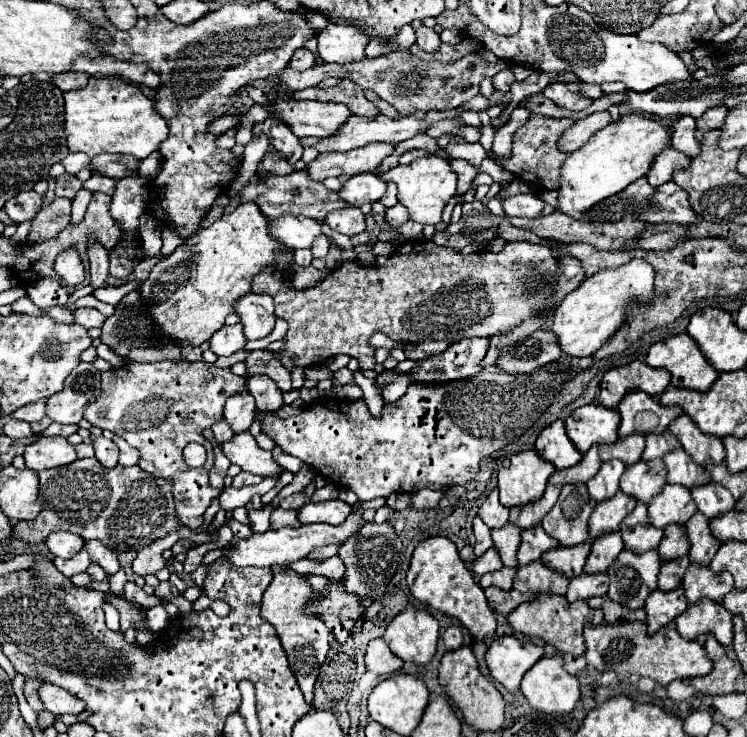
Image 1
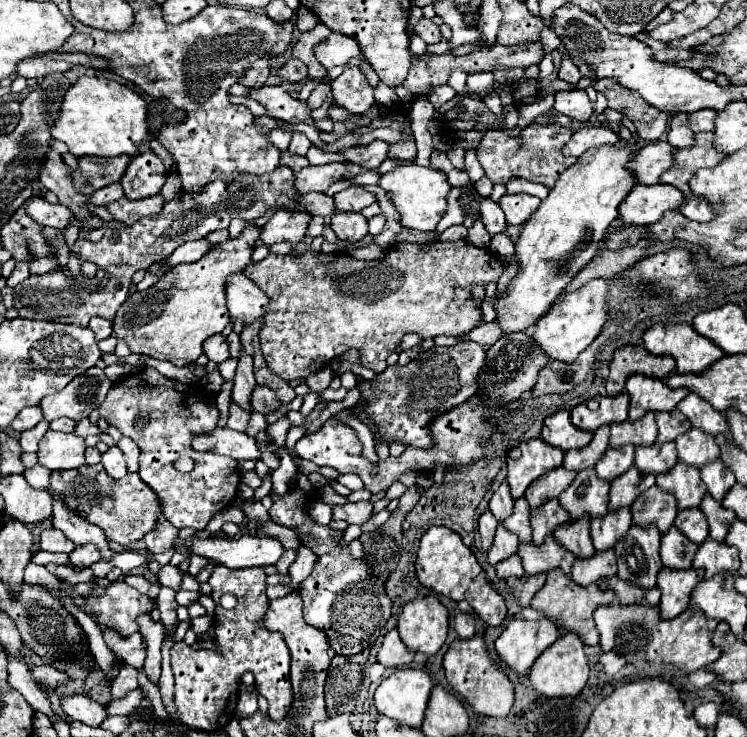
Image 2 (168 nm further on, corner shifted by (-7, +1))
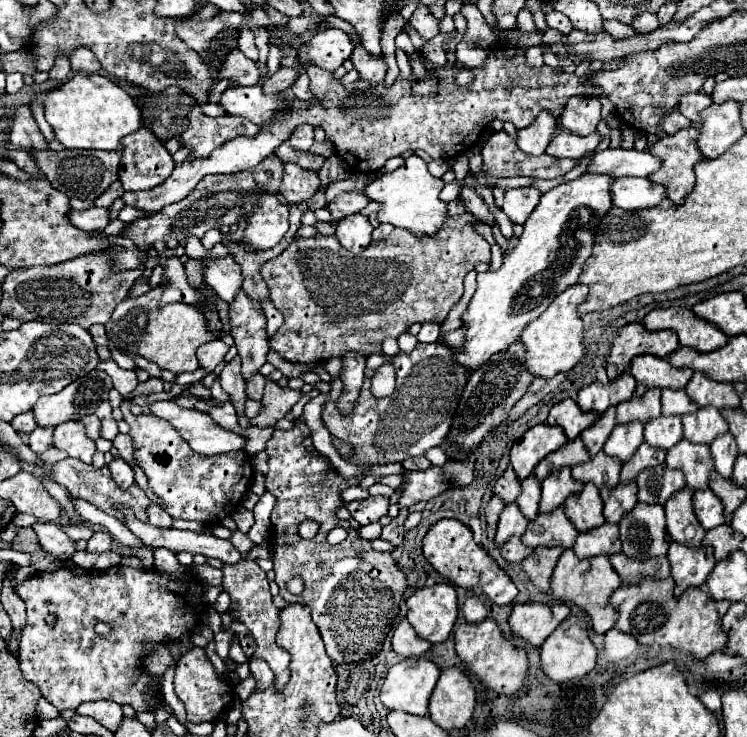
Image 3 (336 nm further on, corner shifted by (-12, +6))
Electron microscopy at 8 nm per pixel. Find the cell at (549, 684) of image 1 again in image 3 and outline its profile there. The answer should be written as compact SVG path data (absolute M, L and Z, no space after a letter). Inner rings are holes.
M568 617L564 621L564 625L560 625L540 647L540 661L542 661L544 675L556 683L586 677L596 665L596 647L592 645L592 641L588 637L586 619L584 617Z

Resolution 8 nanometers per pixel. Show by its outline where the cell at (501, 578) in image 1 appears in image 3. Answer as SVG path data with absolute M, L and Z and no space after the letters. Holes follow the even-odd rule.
M512 537L512 539L500 549L500 553L502 553L502 557L504 557L508 563L522 563L532 551L526 549L518 537Z

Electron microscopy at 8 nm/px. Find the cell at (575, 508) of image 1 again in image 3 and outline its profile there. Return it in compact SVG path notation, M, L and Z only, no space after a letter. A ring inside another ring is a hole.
M600 451L596 457L588 459L582 465L572 467L572 479L584 483L594 483L596 487L614 487L618 485L618 475L620 475L620 467L622 463L614 457L604 455L604 451Z

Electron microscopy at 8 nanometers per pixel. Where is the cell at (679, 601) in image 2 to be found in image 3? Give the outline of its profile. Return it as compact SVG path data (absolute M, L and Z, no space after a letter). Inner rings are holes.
M670 543L668 559L674 579L674 595L680 597L690 587L702 587L712 567L716 565L712 549L690 549L678 543Z

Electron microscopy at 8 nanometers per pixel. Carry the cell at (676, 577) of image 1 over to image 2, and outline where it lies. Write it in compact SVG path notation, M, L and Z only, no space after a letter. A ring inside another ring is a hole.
M671 526L661 536L661 560L667 568L675 568L675 570L691 568L697 548L699 546L695 542L691 542L687 536L679 534L679 530L675 526Z

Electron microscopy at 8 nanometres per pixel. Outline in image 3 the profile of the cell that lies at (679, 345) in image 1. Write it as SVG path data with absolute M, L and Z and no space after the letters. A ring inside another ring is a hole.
M682 307L650 311L644 317L644 327L648 331L670 329L678 335L682 347L696 349L698 353L716 351L728 341L728 337L718 327L714 327L704 319L698 319L692 309L682 309Z

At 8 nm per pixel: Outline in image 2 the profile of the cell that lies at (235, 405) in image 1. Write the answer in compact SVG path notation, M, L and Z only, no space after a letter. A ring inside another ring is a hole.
M241 350L239 356L239 366L233 378L233 392L231 398L245 410L251 410L249 398L251 398L251 390L255 388L255 374L253 374L253 358Z

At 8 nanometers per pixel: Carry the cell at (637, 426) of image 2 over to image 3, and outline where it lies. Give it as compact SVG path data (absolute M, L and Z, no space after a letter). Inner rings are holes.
M650 389L644 397L632 397L626 403L620 403L616 407L616 419L618 423L626 425L632 421L648 423L650 419L660 417L660 389Z

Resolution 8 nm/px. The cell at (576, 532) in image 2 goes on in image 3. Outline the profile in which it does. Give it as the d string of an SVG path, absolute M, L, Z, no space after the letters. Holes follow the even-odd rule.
M592 483L584 485L580 495L568 497L568 501L564 503L564 511L570 519L570 523L580 533L586 533L586 531L592 531L592 529L604 525L600 493L598 493L598 487Z

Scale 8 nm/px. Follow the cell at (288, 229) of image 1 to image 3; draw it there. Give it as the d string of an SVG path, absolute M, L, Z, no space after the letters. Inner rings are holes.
M264 193L254 213L248 217L248 227L242 239L254 249L272 249L284 239L288 229L288 207L282 205L274 195Z

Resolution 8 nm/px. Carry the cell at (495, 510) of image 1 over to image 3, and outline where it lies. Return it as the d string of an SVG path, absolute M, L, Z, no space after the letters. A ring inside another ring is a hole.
M512 467L506 469L506 473L496 481L494 485L494 495L500 497L506 505L514 503L516 497L520 495L520 481L516 477L516 473L512 471Z

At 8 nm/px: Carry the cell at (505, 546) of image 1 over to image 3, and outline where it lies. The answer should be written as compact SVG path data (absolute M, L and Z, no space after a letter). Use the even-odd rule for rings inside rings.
M530 475L528 479L522 481L522 493L520 493L516 503L528 521L536 519L538 503L540 503L540 485L536 483L534 475Z

